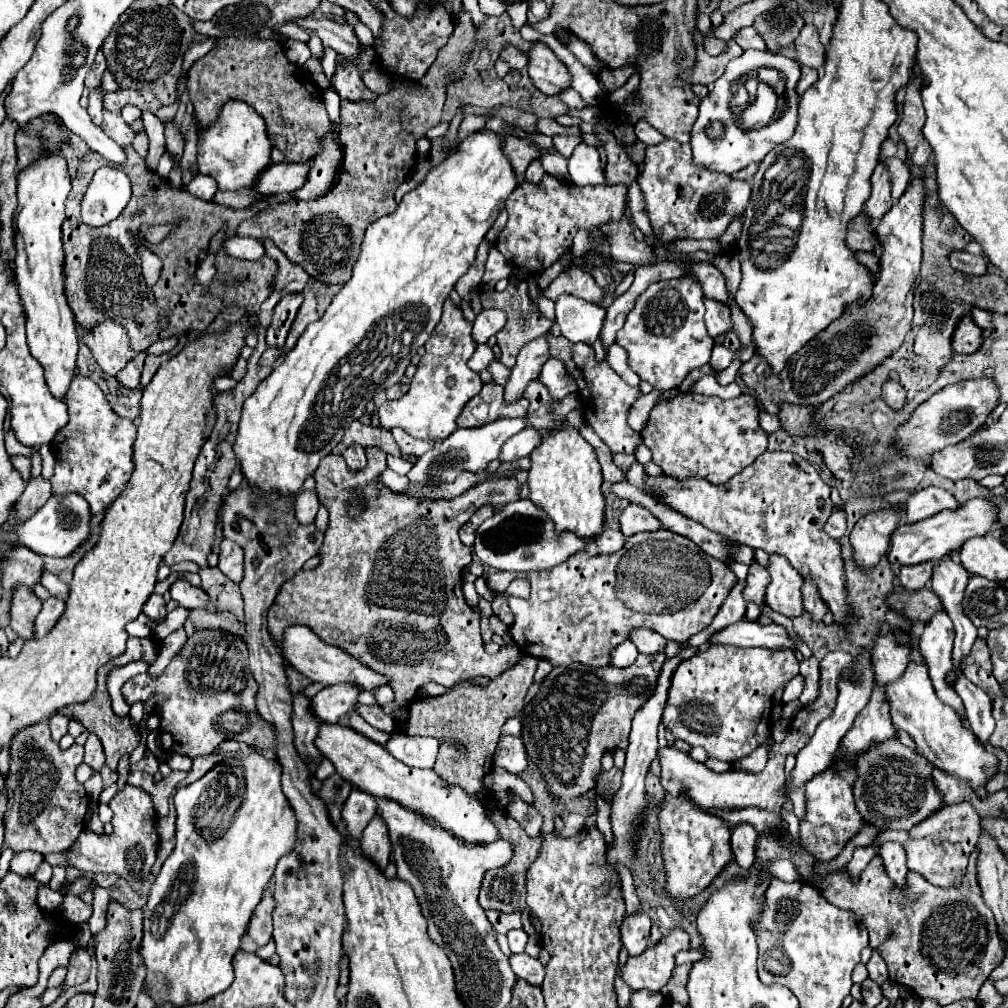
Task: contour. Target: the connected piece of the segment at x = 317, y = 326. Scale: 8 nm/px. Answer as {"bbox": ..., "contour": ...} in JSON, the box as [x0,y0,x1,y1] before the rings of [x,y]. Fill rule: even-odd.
{"bbox":[234,122,520,494],"contour":[[[506,122],[498,132],[484,128],[466,136],[452,154],[428,172],[418,188],[402,198],[394,214],[368,226],[352,278],[334,296],[324,316],[304,330],[298,344],[244,404],[234,452],[242,466],[244,480],[250,486],[298,494],[306,476],[312,476],[314,468],[318,468],[320,458],[328,456],[342,440],[354,416],[360,416],[378,392],[402,382],[410,358],[416,354],[418,346],[426,344],[440,322],[444,300],[474,262],[478,244],[484,240],[498,214],[504,210],[506,198],[520,182],[510,160],[502,152],[502,140],[512,134],[508,126]]]}

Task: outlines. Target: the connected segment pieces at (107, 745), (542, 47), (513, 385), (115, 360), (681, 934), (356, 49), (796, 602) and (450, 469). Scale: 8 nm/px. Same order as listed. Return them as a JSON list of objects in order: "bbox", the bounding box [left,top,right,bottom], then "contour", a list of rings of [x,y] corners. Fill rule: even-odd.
[{"bbox":[58,674,140,772],"contour":[[[98,674],[98,686],[96,686],[96,696],[92,696],[86,704],[74,704],[74,706],[66,706],[66,708],[60,708],[58,710],[60,714],[66,714],[78,722],[82,722],[86,726],[88,732],[94,732],[104,750],[106,750],[106,766],[110,770],[116,772],[116,766],[118,766],[118,760],[126,754],[126,752],[132,752],[138,742],[140,742],[140,736],[138,736],[138,728],[136,726],[130,726],[130,718],[118,718],[112,708],[110,708],[110,696],[106,692],[106,680],[102,680],[102,674]]]},{"bbox":[528,44,572,96],"contour":[[[534,44],[528,56],[528,74],[534,86],[546,96],[560,96],[572,86],[568,68],[556,58],[546,44]]]},{"bbox":[504,336,550,402],"contour":[[[538,336],[530,342],[526,342],[522,346],[522,350],[518,352],[516,366],[512,368],[512,376],[504,388],[504,398],[508,402],[520,400],[526,384],[540,376],[540,370],[548,358],[550,358],[550,352],[548,352],[548,338],[546,336]]]},{"bbox":[82,320,136,376],"contour":[[[112,320],[94,324],[92,330],[84,330],[82,340],[90,348],[96,364],[108,376],[116,376],[136,356],[126,328]]]},{"bbox":[620,928,690,992],"contour":[[[672,928],[670,934],[664,936],[658,944],[648,946],[640,956],[628,958],[628,962],[624,964],[620,976],[630,986],[630,990],[642,990],[642,988],[646,988],[646,990],[652,990],[652,992],[660,992],[666,986],[666,982],[670,980],[670,976],[672,976],[674,956],[680,950],[688,950],[688,948],[690,948],[690,936],[682,928]]]},{"bbox":[296,16,360,60],"contour":[[[308,16],[296,20],[298,26],[314,32],[320,36],[324,46],[330,46],[332,50],[348,56],[350,60],[356,60],[360,54],[360,44],[354,34],[354,28],[346,22],[334,22],[330,18],[320,18],[318,16]]]},{"bbox":[766,556,806,618],"contour":[[[770,556],[770,566],[768,566],[768,572],[770,572],[770,586],[766,588],[766,604],[786,616],[786,618],[796,618],[796,616],[802,616],[806,610],[804,610],[804,604],[802,604],[802,594],[800,594],[800,588],[804,584],[804,576],[800,572],[796,572],[790,562],[786,562],[784,556]]]},{"bbox":[406,416,528,484],"contour":[[[520,416],[520,418],[496,420],[494,424],[486,424],[482,428],[466,428],[466,430],[464,428],[458,428],[446,440],[436,442],[430,452],[426,452],[424,456],[420,456],[418,462],[412,466],[412,470],[406,476],[410,480],[414,480],[414,482],[436,484],[438,480],[454,480],[464,470],[478,472],[478,468],[486,468],[494,458],[498,458],[502,444],[510,436],[518,434],[526,426],[528,426],[528,418],[526,416]]]}]

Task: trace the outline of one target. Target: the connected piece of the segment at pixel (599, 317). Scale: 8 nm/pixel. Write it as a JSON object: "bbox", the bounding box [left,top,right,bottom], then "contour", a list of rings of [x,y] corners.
{"bbox":[555,294,606,344],"contour":[[[562,294],[555,302],[555,316],[566,340],[574,344],[594,344],[602,330],[606,310],[575,296]]]}

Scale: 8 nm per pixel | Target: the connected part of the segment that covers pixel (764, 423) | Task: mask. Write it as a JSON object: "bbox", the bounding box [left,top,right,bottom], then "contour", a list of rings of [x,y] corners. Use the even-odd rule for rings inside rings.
{"bbox":[760,410,778,434],"contour":[[[762,410],[762,412],[760,412],[760,428],[766,430],[768,434],[770,434],[770,432],[776,432],[776,430],[778,430],[778,416],[772,416],[772,414],[768,414],[766,410]]]}

